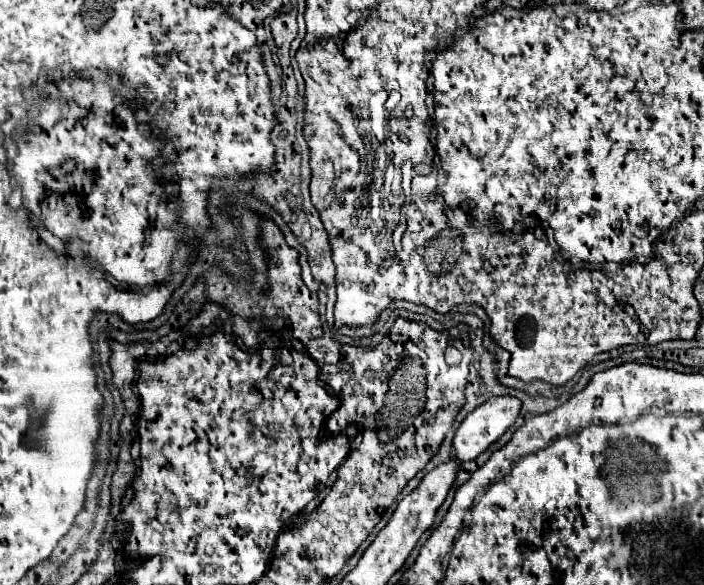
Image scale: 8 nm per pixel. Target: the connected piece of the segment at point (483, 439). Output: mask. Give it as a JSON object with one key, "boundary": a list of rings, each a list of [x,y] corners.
{"boundary":[[[499,396],[469,412],[453,438],[455,458],[463,458],[463,462],[475,460],[517,420],[519,408],[517,398]]]}

